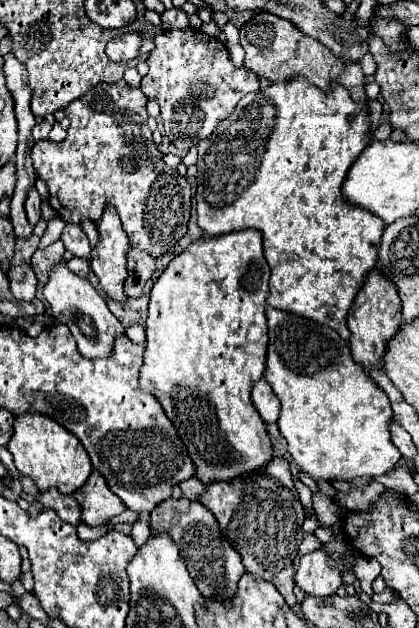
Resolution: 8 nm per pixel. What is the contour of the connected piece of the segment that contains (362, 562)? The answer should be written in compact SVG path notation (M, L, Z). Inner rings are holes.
M360 558L354 566L354 573L360 582L361 590L364 590L368 596L373 595L372 582L380 576L382 572L382 566L372 560L372 558Z

